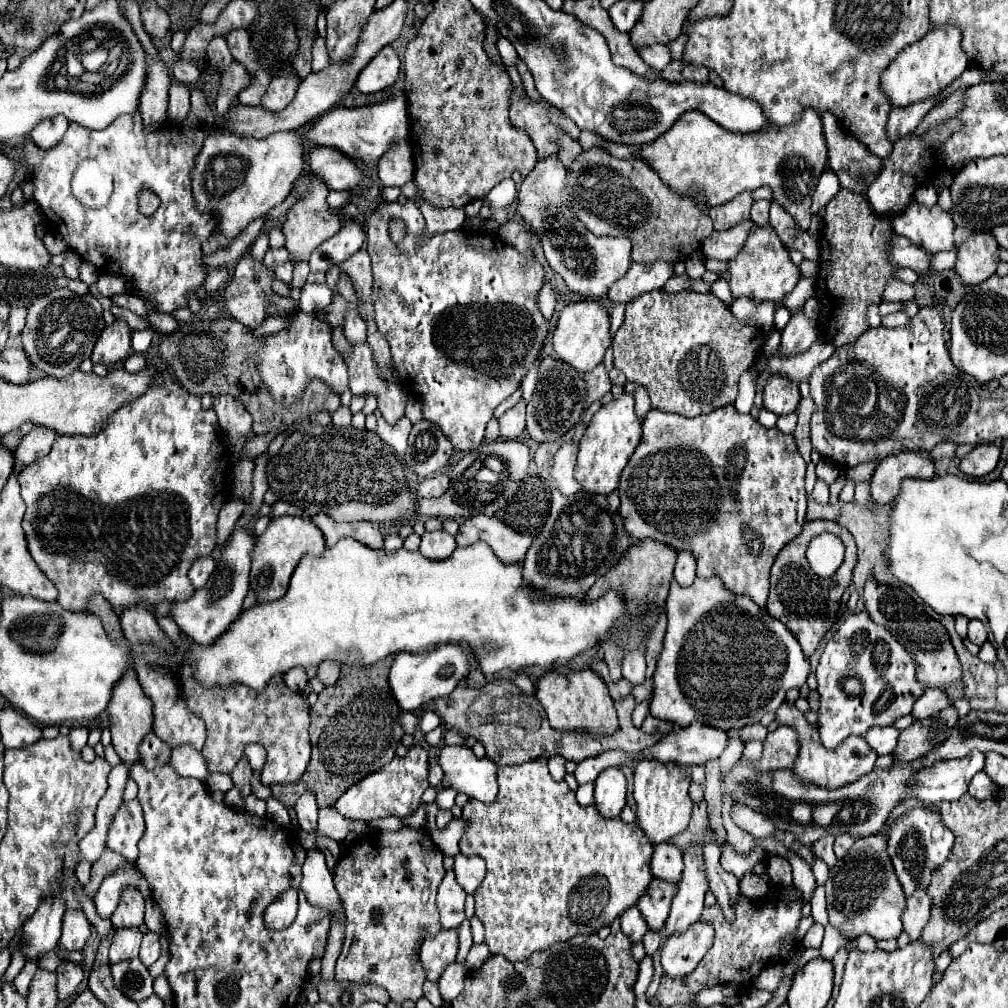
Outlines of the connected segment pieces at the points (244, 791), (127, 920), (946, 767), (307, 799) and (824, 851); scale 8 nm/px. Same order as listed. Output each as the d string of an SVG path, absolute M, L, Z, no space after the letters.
M242 756L240 760L238 760L238 764L236 764L236 768L232 770L232 782L234 782L234 786L240 790L240 794L246 798L248 794L250 794L250 776L252 776L252 772L250 772L250 764L248 764L248 760L246 760L246 756Z
M126 890L120 898L118 908L112 914L114 928L130 928L140 926L144 922L144 898L138 890Z
M970 752L964 758L936 762L934 766L920 770L910 786L912 796L922 800L926 806L940 804L942 800L960 800L974 774L982 770L984 756L986 754L982 752Z
M304 792L298 802L294 804L296 808L296 818L298 824L304 832L314 832L316 830L316 818L318 818L318 804L316 804L316 794L314 792Z
M827 834L825 837L817 840L812 846L812 852L815 857L823 860L829 868L832 868L837 862L837 857L834 853L835 839L835 835Z

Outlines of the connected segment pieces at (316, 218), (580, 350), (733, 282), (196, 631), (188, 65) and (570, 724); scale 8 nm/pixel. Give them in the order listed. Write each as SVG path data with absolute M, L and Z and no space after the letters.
M310 170L300 174L300 178L294 184L294 190L300 194L300 200L288 210L286 222L282 224L282 234L286 238L284 248L290 252L292 262L308 262L312 250L320 242L334 236L340 230L342 224L340 224L340 218L328 210L326 196L328 196L330 190L326 188L326 184L322 180L318 180L314 174L310 174Z
M582 300L568 304L556 322L556 330L552 334L552 344L560 360L572 364L578 372L586 374L594 370L602 358L606 348L610 346L610 316L608 312L594 300Z
M770 226L756 228L750 232L748 240L744 242L744 248L740 248L740 254L736 254L736 260L730 260L730 290L734 298L746 296L756 302L780 302L788 292L794 290L798 282L798 266L790 260L786 248L782 246L780 238Z
M236 528L230 544L224 548L222 560L216 564L216 570L214 570L210 582L202 590L196 590L190 600L170 604L170 618L196 644L204 644L204 646L214 644L230 628L230 624L240 616L242 600L250 590L248 574L250 574L252 546L254 546L254 538L244 528Z
M176 60L176 64L172 66L172 76L174 76L178 82L194 84L194 82L200 78L200 70L198 70L198 66L192 64L192 62Z
M590 668L556 672L550 670L536 682L536 698L544 706L550 726L556 730L588 730L594 734L610 734L618 730L614 700L608 694L606 682Z

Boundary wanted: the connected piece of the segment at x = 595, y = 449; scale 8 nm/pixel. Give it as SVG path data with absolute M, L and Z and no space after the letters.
M622 394L620 398L614 398L610 404L602 406L592 416L578 446L578 464L574 478L578 480L582 490L604 496L614 492L618 488L624 464L640 444L640 438L642 438L642 422L634 414L634 398L630 394Z

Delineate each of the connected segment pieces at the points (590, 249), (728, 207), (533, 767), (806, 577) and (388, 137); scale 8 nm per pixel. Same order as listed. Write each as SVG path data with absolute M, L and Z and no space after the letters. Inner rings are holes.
M556 156L548 160L538 160L534 170L524 178L518 190L518 214L530 226L530 230L544 244L544 254L548 264L566 280L572 292L588 298L600 298L608 288L620 280L630 264L632 244L624 236L594 236L570 208L570 198L566 196L566 168Z
M744 192L722 206L704 206L700 204L704 212L710 214L716 230L728 230L740 222L750 220L750 208L752 208L752 192Z
M536 758L536 760L524 762L520 766L500 766L498 768L498 798L496 798L496 802L484 804L484 802L478 802L478 800L468 800L468 804L462 808L462 820L466 824L466 830L460 838L460 852L466 854L466 856L482 856L484 862L486 862L486 878L480 884L480 888L474 892L476 916L486 928L486 944L488 944L490 952L502 954L510 962L526 960L526 958L530 958L532 952L546 950L548 946L552 946L556 942L564 942L564 940L568 940L576 934L596 934L600 928L610 926L614 918L618 918L626 908L634 906L640 900L640 896L644 896L644 892L648 890L648 884L654 878L650 868L648 868L648 860L652 858L654 844L640 832L638 824L636 822L626 824L620 818L604 820L604 818L598 816L594 806L582 808L576 802L576 796L568 788L566 782L552 780L548 766L546 766L546 758Z
M806 520L800 536L790 540L780 550L778 558L774 560L772 572L770 572L770 596L768 596L766 610L798 638L806 658L810 658L814 654L814 650L818 648L824 634L834 626L834 622L838 618L840 598L842 598L846 586L852 582L854 566L856 566L854 538L844 526L840 526L838 522L832 522L832 520L810 520L810 522ZM822 532L834 532L846 546L846 558L844 558L842 566L830 578L814 576L814 572L810 570L808 560L806 560L806 546L808 546L810 538L814 538L816 534L822 534Z
M394 92L390 98L360 106L360 108L334 108L320 116L320 120L312 120L306 138L316 146L330 146L354 160L360 160L364 166L376 166L378 160L400 140L410 140L410 116L408 102L404 92Z

